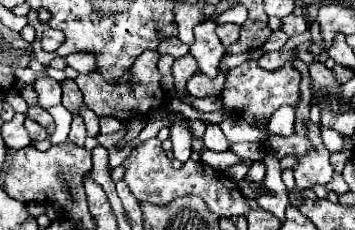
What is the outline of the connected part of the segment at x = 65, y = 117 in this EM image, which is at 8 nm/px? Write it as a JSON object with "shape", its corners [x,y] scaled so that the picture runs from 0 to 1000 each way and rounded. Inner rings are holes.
{"shape":[[[161,457],[161,465],[144,465],[138,474],[144,509],[155,517],[155,570],[141,591],[141,613],[149,630],[166,630],[166,622],[183,622],[192,600],[192,583],[200,548],[200,517],[206,517],[206,491],[189,483],[177,457]]]}

